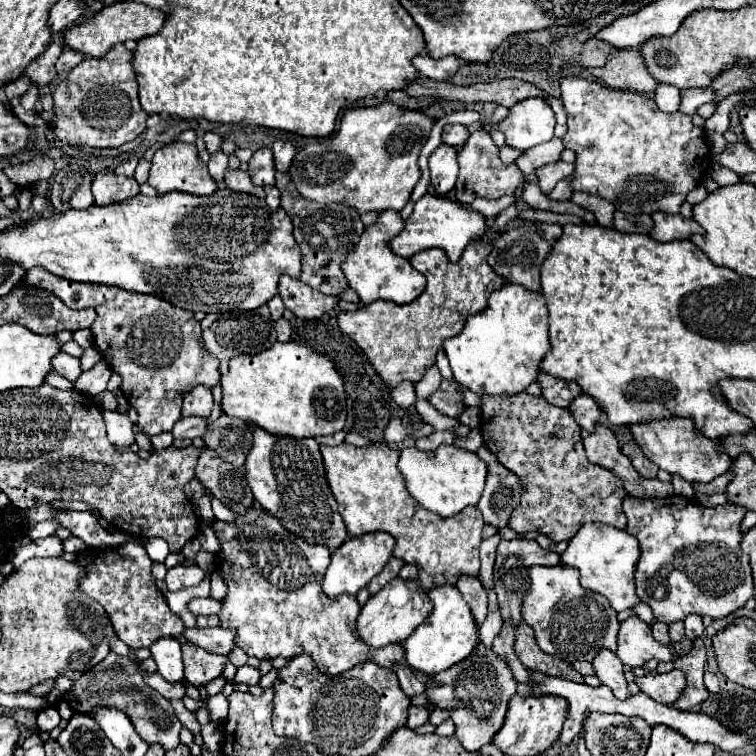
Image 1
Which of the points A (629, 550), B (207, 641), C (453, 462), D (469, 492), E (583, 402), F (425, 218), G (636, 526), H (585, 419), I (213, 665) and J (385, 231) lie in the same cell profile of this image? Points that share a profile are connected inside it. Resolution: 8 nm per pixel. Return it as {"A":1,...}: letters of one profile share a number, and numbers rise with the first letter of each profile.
{"A":1,"B":2,"C":3,"D":3,"E":4,"F":5,"G":6,"H":4,"I":7,"J":8}

